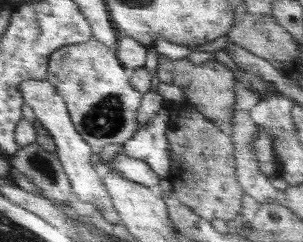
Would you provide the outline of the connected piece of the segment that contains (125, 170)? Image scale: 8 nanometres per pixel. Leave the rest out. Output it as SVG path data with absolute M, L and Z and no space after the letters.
M123 147L110 163L105 164L101 164L100 156L97 155L96 150L92 156L92 162L99 169L106 167L108 170L120 174L127 180L147 185L149 188L156 189L158 182L161 180L159 175L156 172L153 172L153 169L147 163L137 160L136 158L131 158L123 151Z

